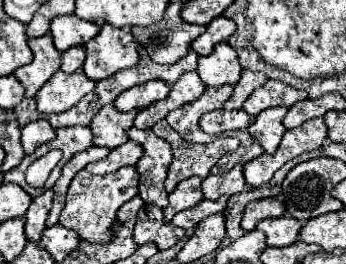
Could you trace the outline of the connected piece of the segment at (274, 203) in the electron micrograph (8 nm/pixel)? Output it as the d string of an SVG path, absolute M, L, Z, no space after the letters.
M259 199L247 205L245 213L243 213L243 221L241 227L245 231L253 231L255 225L267 217L283 217L285 215L285 205L277 199Z

